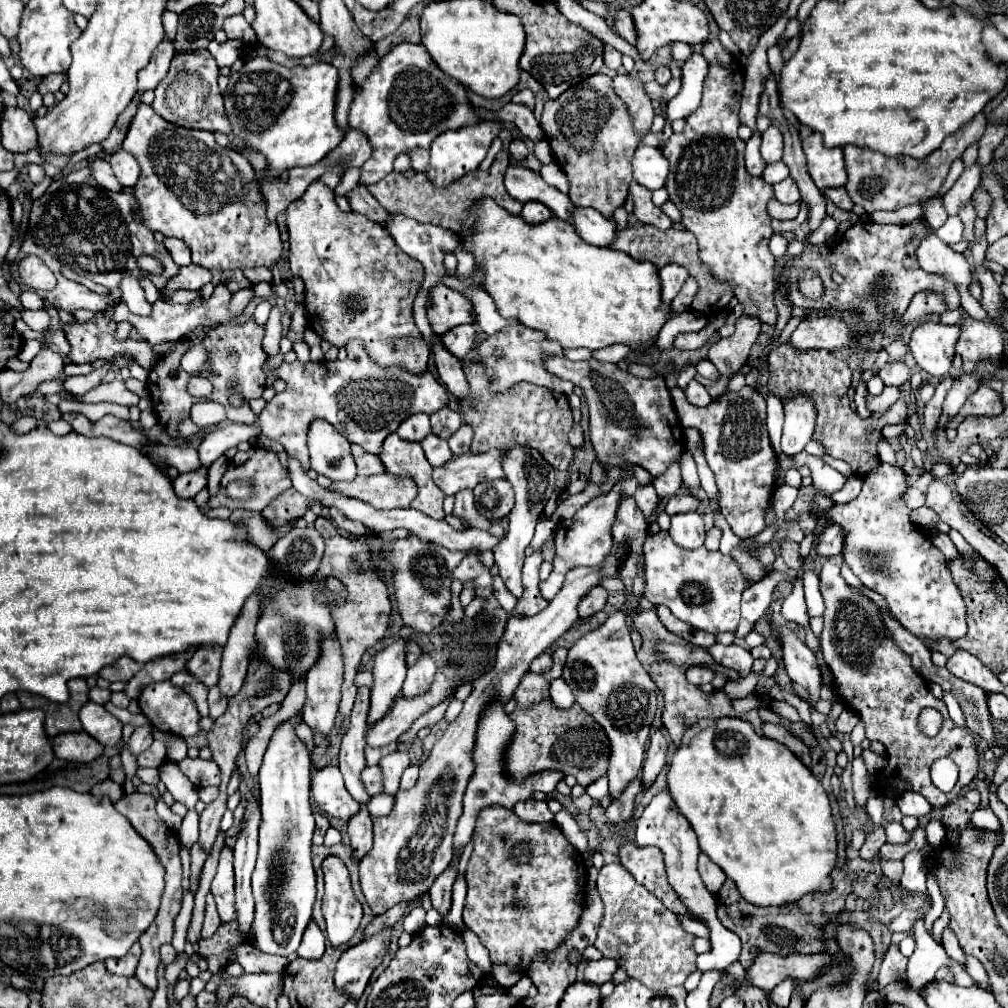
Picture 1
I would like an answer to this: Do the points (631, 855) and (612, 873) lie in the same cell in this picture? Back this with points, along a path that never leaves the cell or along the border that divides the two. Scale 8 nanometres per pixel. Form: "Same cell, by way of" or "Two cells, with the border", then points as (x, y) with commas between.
Two cells, with the border (619, 862), (633, 875), (633, 878), (641, 886), (645, 886), (653, 896), (659, 898), (669, 910), (676, 912), (676, 914)

